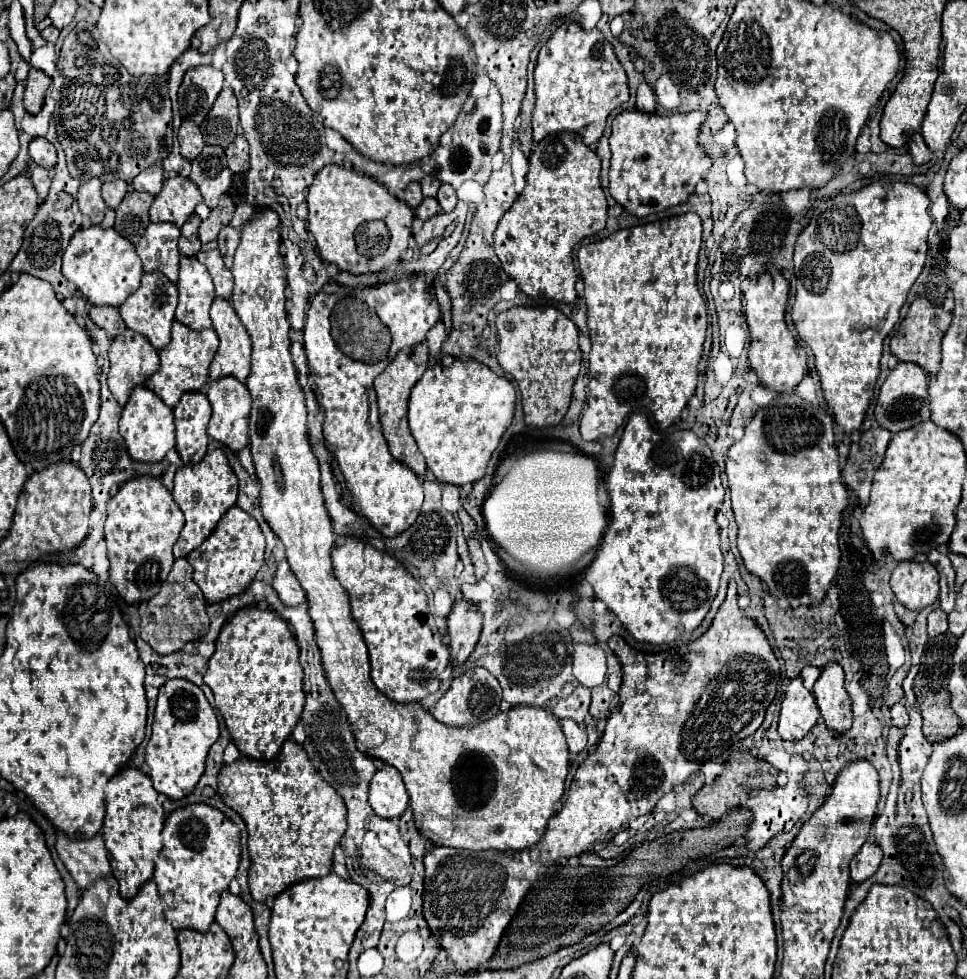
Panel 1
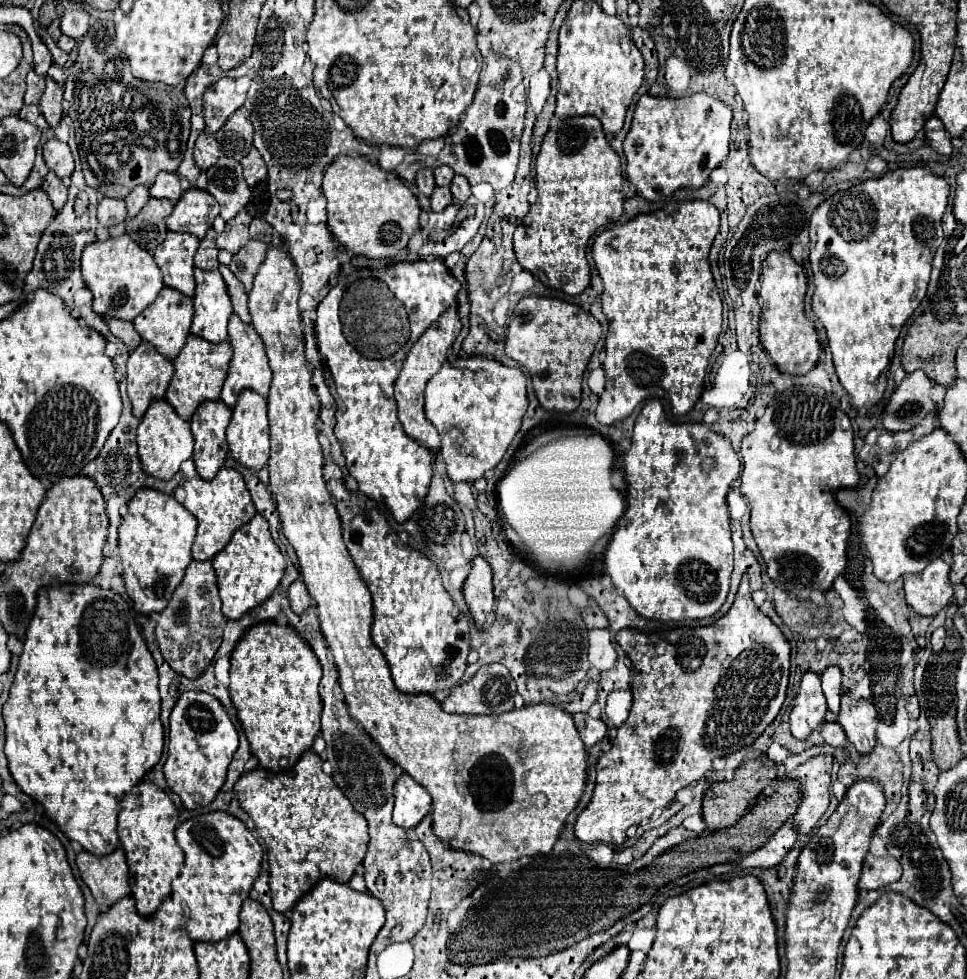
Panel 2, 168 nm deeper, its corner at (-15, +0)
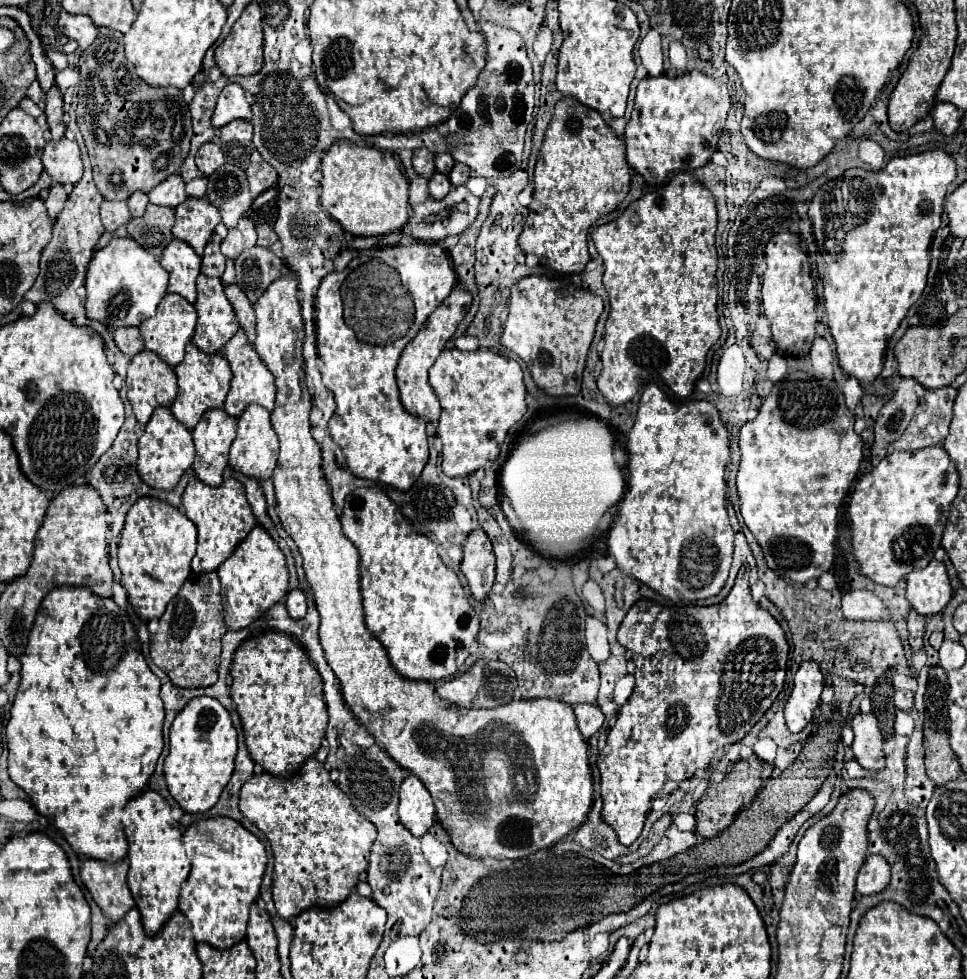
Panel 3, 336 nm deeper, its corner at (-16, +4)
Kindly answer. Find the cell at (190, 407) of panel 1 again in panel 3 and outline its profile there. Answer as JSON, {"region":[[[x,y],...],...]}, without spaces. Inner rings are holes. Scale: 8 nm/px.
{"region":[[[222,408],[206,410],[192,430],[196,458],[192,470],[208,486],[220,486],[228,466],[228,450],[236,438],[236,418]]]}

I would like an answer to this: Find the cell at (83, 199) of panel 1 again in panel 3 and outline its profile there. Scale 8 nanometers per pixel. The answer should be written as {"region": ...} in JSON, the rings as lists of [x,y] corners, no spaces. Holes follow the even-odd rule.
{"region":[[[108,200],[102,202],[100,216],[102,216],[102,224],[106,230],[116,230],[118,226],[126,224],[132,218],[126,202],[108,202]]]}

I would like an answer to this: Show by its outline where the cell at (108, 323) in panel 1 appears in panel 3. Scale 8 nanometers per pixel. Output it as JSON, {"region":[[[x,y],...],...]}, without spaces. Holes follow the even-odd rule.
{"region":[[[136,326],[116,328],[116,330],[114,330],[114,342],[116,342],[116,346],[118,346],[126,356],[134,356],[136,352],[144,350],[142,336],[140,336],[140,330],[138,330]]]}

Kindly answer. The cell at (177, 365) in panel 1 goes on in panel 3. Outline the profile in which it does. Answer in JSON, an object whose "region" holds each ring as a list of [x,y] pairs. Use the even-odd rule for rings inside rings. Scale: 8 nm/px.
{"region":[[[190,342],[186,346],[186,356],[184,360],[174,368],[176,376],[178,376],[178,396],[172,404],[172,414],[176,416],[176,420],[180,420],[186,428],[194,428],[194,424],[200,420],[200,416],[208,410],[208,408],[222,408],[226,394],[230,390],[230,366],[224,354],[216,352],[216,354],[206,354],[202,352],[194,342]]]}

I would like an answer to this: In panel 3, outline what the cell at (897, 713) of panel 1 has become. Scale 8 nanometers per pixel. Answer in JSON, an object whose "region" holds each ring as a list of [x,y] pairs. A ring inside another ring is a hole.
{"region":[[[898,690],[898,692],[894,694],[894,704],[896,704],[896,708],[908,712],[908,710],[914,706],[914,694],[912,694],[912,692],[902,692],[902,690]]]}

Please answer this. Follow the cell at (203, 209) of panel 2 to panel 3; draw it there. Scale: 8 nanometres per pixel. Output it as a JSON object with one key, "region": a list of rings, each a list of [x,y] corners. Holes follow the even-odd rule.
{"region":[[[186,198],[178,208],[174,208],[174,214],[174,238],[188,242],[194,252],[202,256],[206,242],[210,240],[216,224],[220,222],[218,210],[206,198]]]}

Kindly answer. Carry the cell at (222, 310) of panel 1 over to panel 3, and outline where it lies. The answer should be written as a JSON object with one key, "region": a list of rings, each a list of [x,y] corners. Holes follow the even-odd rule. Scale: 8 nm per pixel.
{"region":[[[242,328],[230,338],[230,342],[224,346],[224,356],[228,358],[230,362],[230,368],[232,368],[232,382],[230,382],[230,392],[226,396],[226,404],[224,404],[224,410],[230,414],[230,416],[240,416],[240,412],[256,402],[260,406],[264,406],[266,410],[272,410],[274,408],[274,396],[276,396],[276,388],[274,388],[274,376],[268,368],[264,368],[264,362],[262,358],[258,356],[258,352],[254,350],[254,346],[248,342],[246,334],[242,332]]]}

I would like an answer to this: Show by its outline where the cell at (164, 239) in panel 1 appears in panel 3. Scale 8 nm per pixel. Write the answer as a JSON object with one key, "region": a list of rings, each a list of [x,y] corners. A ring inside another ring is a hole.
{"region":[[[172,240],[164,248],[160,264],[170,274],[168,292],[184,296],[188,302],[196,300],[196,276],[200,274],[200,256],[182,240]]]}

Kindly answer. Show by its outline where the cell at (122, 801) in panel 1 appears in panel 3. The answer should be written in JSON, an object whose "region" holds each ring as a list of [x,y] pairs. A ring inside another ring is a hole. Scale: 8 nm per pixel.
{"region":[[[150,788],[128,800],[122,824],[128,838],[128,888],[142,914],[144,928],[154,934],[176,910],[180,888],[190,872],[190,860],[182,844],[182,830],[180,824],[174,822],[168,802]]]}

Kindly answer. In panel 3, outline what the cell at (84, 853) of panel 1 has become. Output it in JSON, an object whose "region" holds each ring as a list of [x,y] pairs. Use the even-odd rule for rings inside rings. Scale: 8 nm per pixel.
{"region":[[[92,858],[82,860],[80,878],[84,886],[90,890],[94,902],[112,922],[118,922],[134,906],[134,898],[130,896],[126,884],[126,872],[126,858],[120,862],[104,862]]]}

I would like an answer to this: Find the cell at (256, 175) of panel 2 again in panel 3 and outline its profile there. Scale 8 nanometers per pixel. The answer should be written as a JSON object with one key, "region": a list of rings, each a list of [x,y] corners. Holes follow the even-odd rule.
{"region":[[[258,150],[252,152],[252,156],[250,156],[250,166],[248,166],[246,174],[248,174],[248,182],[250,182],[250,194],[252,194],[254,198],[256,198],[258,194],[262,194],[264,190],[268,190],[270,186],[274,186],[276,180],[278,180],[276,170],[274,170],[268,162],[262,160],[262,156],[260,156]]]}

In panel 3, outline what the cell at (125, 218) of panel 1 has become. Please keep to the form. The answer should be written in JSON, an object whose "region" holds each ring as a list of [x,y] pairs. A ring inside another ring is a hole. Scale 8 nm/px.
{"region":[[[148,204],[144,216],[128,222],[128,236],[144,246],[150,254],[160,258],[162,250],[172,242],[174,210],[168,206]]]}

